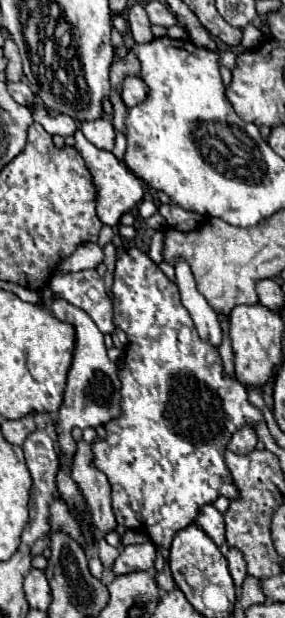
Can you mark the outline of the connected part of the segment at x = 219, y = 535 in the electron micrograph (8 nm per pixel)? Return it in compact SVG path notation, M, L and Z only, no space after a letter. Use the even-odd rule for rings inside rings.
M206 504L206 506L200 508L200 512L198 512L198 516L196 516L196 524L198 524L218 546L222 546L222 544L226 542L222 514L220 514L212 504Z

